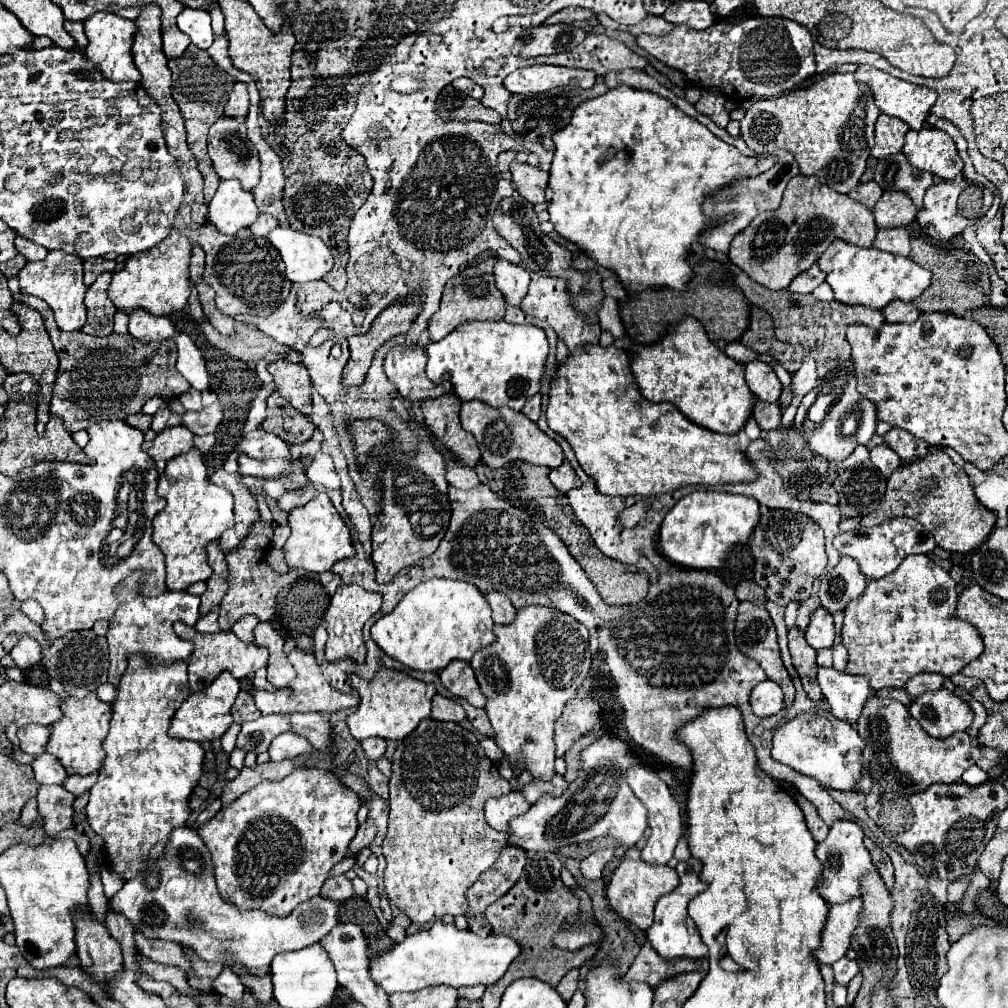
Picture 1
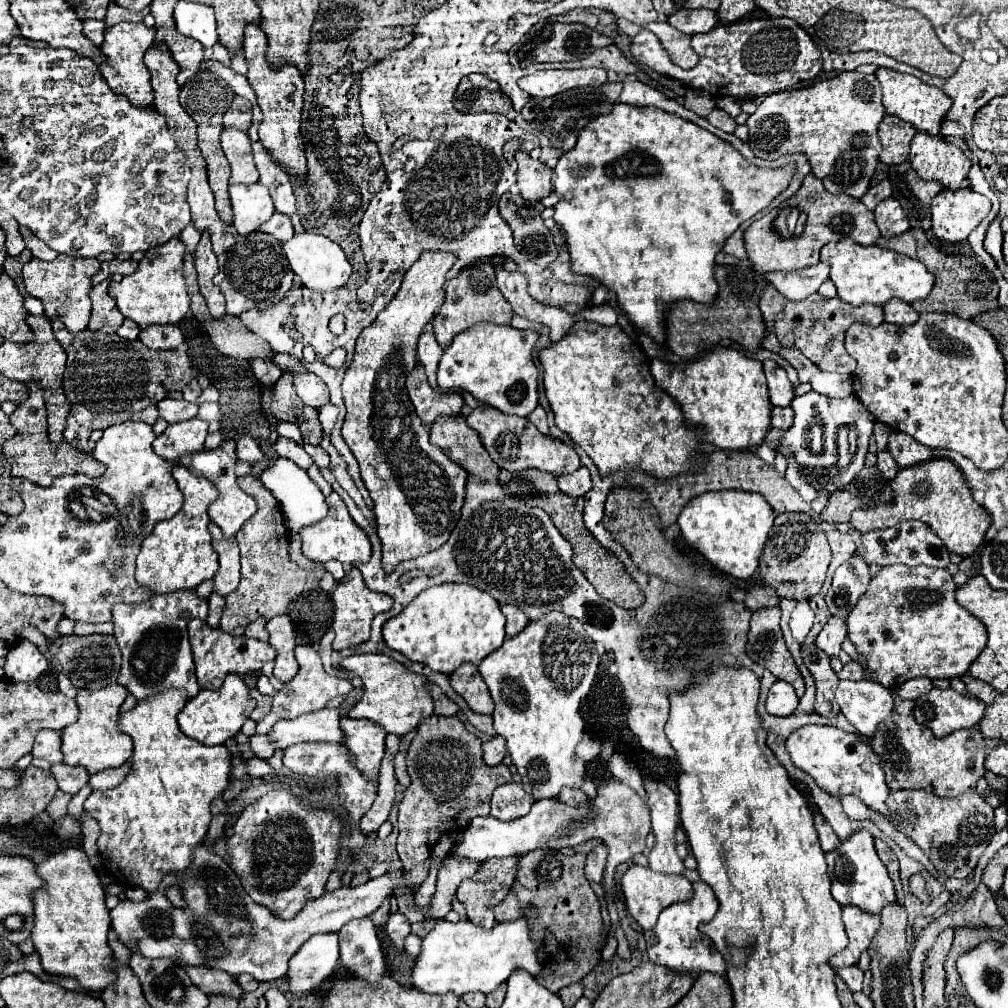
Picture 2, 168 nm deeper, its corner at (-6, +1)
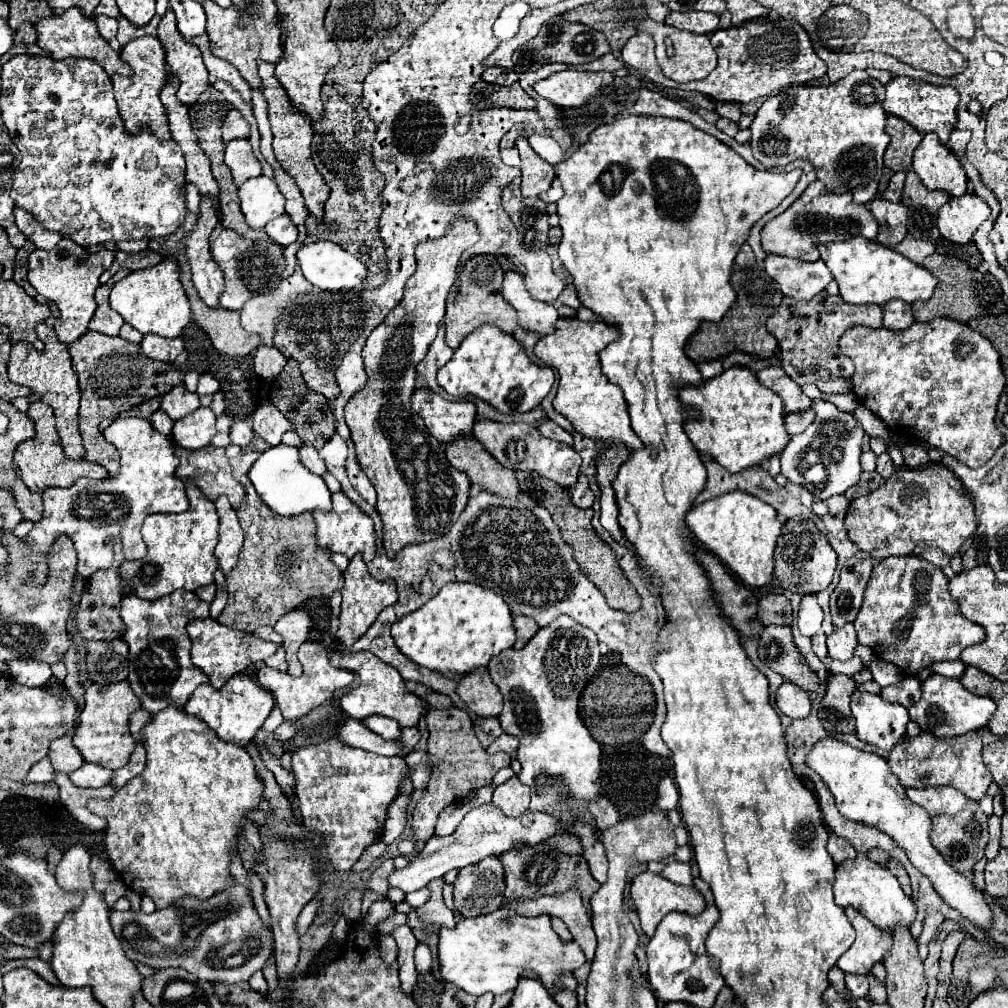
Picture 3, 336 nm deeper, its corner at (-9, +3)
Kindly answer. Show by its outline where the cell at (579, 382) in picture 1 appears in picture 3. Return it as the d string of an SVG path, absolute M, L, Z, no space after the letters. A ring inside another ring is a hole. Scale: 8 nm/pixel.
M558 318L554 332L542 336L534 346L534 354L550 368L560 372L558 394L554 398L554 408L566 416L574 430L590 440L622 442L630 450L642 448L640 438L630 428L628 406L622 396L620 386L610 384L600 370L598 354L604 350L618 332L604 322L582 322L578 318Z

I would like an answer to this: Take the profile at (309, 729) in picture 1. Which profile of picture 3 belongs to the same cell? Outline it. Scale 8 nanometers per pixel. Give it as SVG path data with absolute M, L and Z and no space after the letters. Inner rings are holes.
M368 716L362 720L364 726L368 726L372 732L380 734L382 738L388 738L388 740L398 740L400 738L400 726L396 720L392 718L384 718L384 716Z

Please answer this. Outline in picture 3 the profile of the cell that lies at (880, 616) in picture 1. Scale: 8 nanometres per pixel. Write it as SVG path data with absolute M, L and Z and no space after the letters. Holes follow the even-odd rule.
M888 556L872 570L864 602L854 620L858 642L870 646L880 660L896 664L906 676L940 660L958 660L960 650L984 640L986 630L964 618L948 592L942 568L920 556Z

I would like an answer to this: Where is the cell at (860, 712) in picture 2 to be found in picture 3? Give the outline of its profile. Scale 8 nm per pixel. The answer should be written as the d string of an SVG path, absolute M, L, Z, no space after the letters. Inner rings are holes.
M856 690L852 694L852 714L856 718L856 736L872 746L890 752L904 740L906 724L910 722L904 706L888 704L880 694L868 694Z

